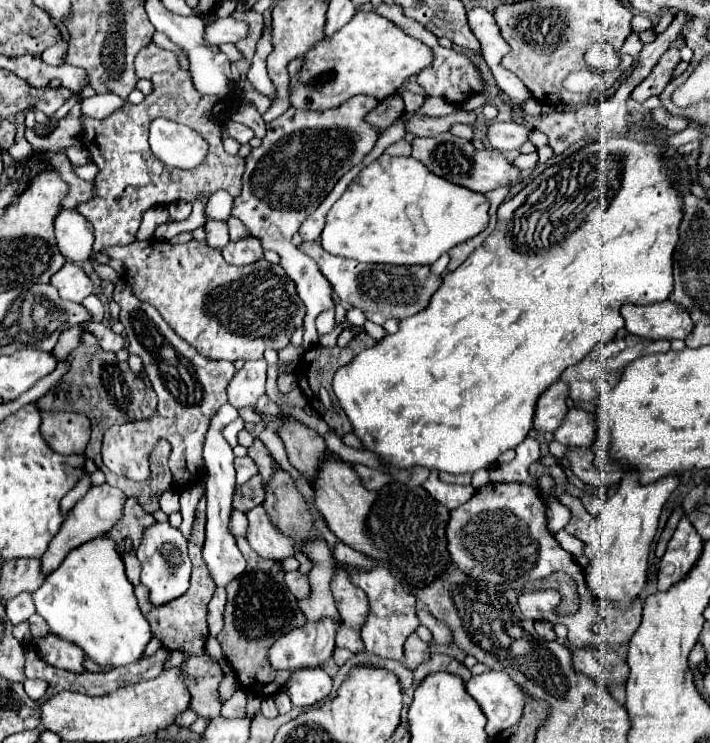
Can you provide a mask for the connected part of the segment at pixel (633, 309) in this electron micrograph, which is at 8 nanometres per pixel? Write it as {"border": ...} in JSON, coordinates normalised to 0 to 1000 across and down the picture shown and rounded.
{"border":[[[945,404],[914,412],[877,409],[875,425],[880,428],[880,441],[886,450],[914,458],[965,458],[976,441],[970,420]]]}

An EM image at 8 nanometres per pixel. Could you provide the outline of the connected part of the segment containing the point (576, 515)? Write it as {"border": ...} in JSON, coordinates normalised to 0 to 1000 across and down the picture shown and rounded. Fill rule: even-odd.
{"border":[[[796,665],[796,673],[793,678],[804,686],[804,700],[799,703],[796,713],[813,724],[821,724],[827,719],[827,711],[830,711],[830,703],[832,703],[832,694],[827,692],[827,686],[818,681],[818,676],[807,668],[799,668]]]}

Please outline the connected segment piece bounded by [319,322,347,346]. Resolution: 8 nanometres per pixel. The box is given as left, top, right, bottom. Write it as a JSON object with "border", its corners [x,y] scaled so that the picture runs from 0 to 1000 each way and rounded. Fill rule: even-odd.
{"border":[[[472,433],[472,441],[469,441],[463,450],[458,450],[458,452],[449,452],[449,463],[455,463],[455,466],[472,466],[472,463],[475,463],[475,455],[477,455],[477,450],[480,450],[486,441],[489,441],[486,436],[480,436],[480,433]]]}

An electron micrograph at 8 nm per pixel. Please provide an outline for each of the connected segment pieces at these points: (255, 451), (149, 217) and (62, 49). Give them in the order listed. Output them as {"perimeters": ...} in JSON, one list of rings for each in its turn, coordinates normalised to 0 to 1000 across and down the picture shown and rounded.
{"perimeters":[[[[359,590],[359,595],[348,603],[348,614],[356,616],[356,622],[362,624],[365,638],[370,641],[370,646],[385,643],[385,616],[382,616],[382,611],[376,608],[373,598],[365,590]]],[[[215,277],[210,283],[201,285],[201,299],[199,299],[199,307],[193,312],[193,323],[207,323],[215,318],[218,307],[224,301],[232,301],[238,299],[238,283],[235,277]]],[[[86,54],[86,57],[80,57],[77,62],[66,65],[66,67],[58,73],[58,81],[61,81],[63,86],[86,89],[86,86],[89,86],[89,78],[92,78],[92,73],[94,73],[94,59],[92,59],[92,54]]]]}

